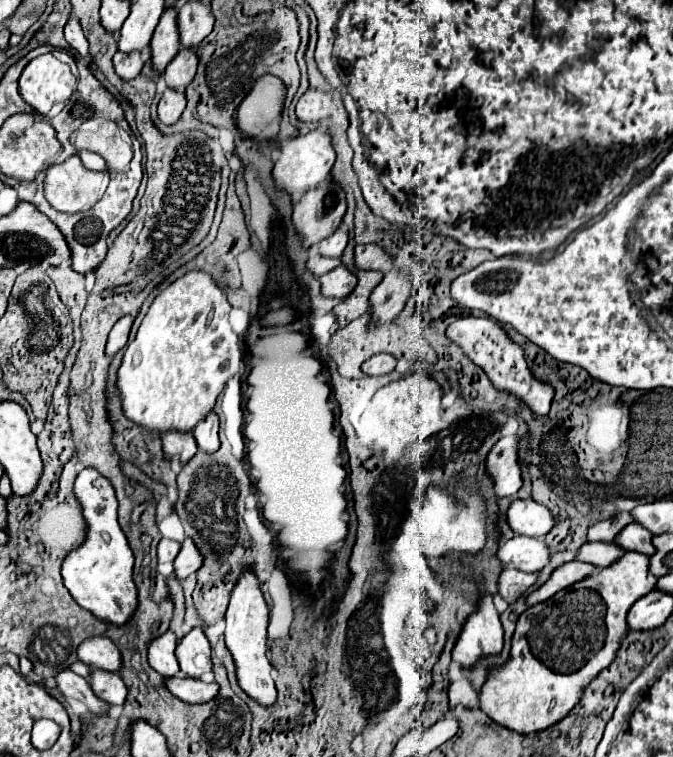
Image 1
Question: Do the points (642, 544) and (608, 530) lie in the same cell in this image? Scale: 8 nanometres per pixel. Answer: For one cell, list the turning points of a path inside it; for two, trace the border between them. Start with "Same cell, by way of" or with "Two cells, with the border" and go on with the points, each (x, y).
Two cells, with the border (614, 542), (615, 537), (617, 537), (617, 535), (627, 525), (630, 525), (632, 522), (634, 522)

